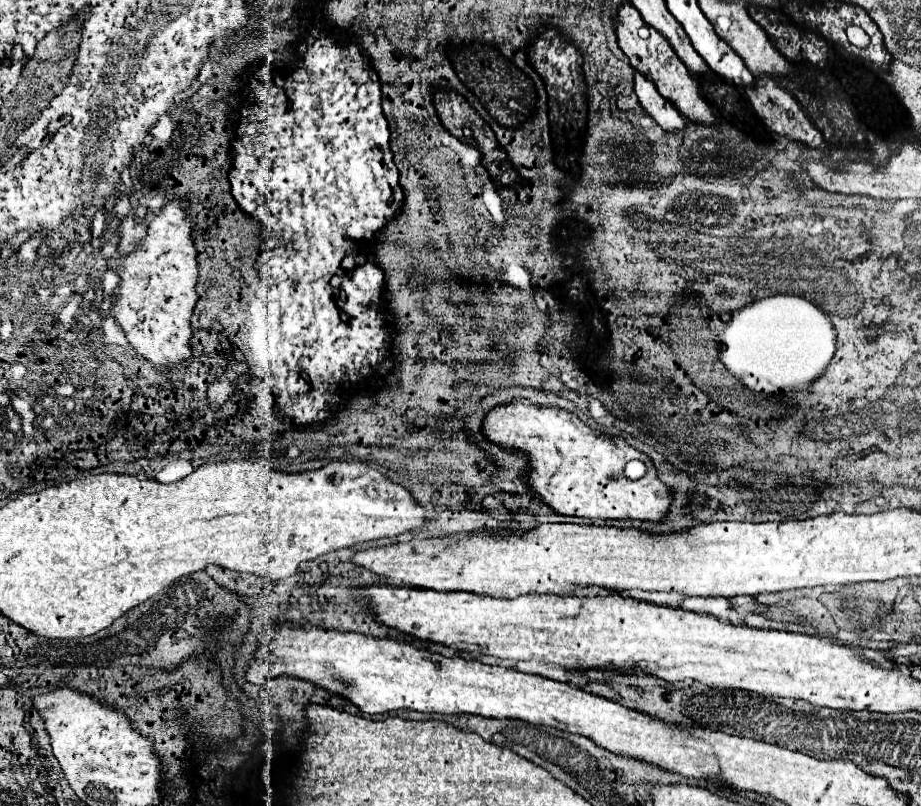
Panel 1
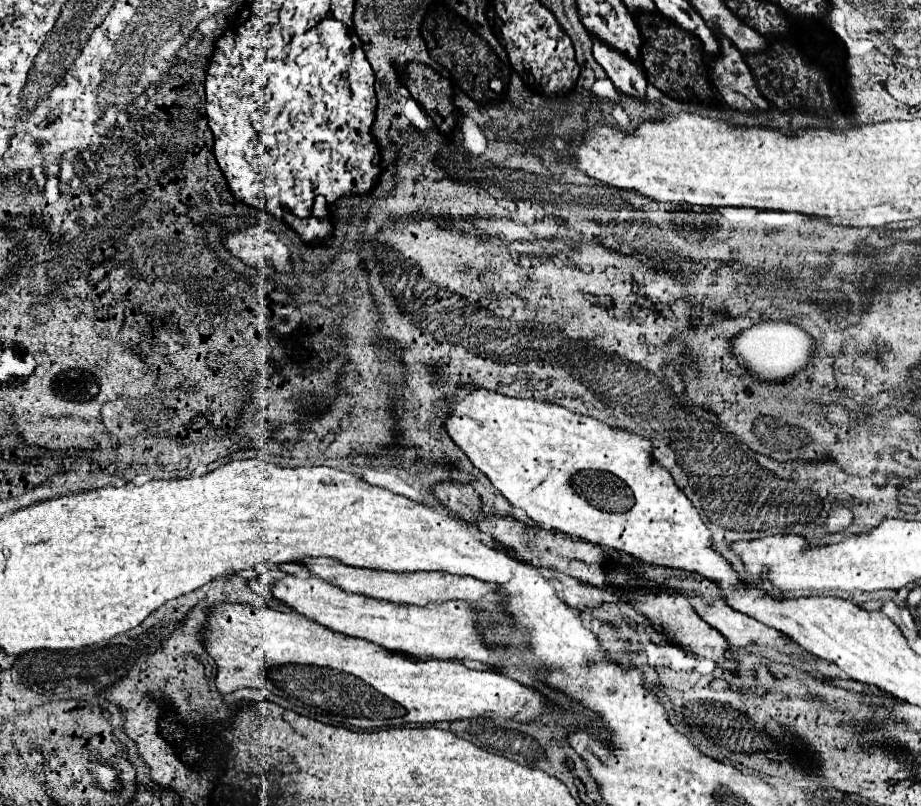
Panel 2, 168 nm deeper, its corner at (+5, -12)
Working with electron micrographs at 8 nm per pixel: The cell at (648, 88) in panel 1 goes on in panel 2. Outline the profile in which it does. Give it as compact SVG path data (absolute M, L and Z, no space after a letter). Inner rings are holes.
M590 35L590 39L592 39L592 55L596 63L606 71L614 87L632 97L646 97L648 83L642 67L636 61L628 59L624 53L602 43L598 37Z

